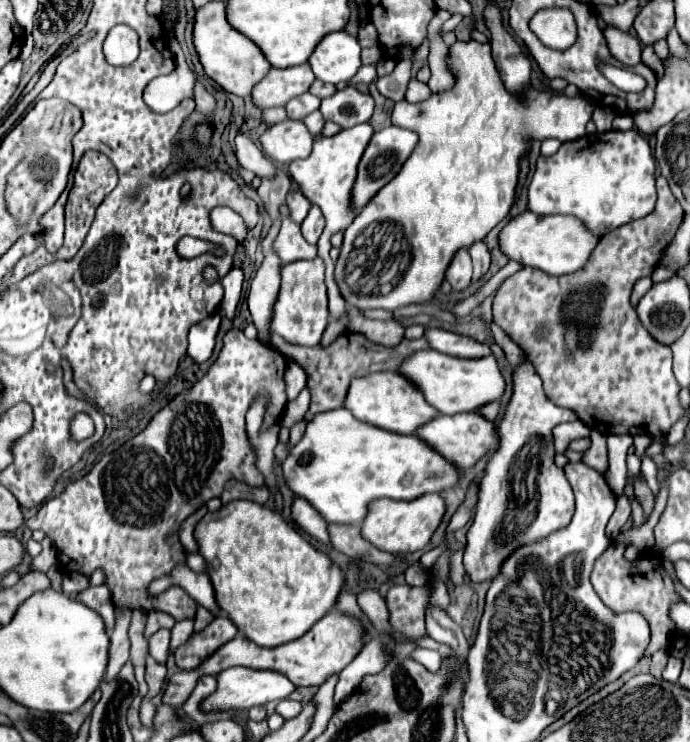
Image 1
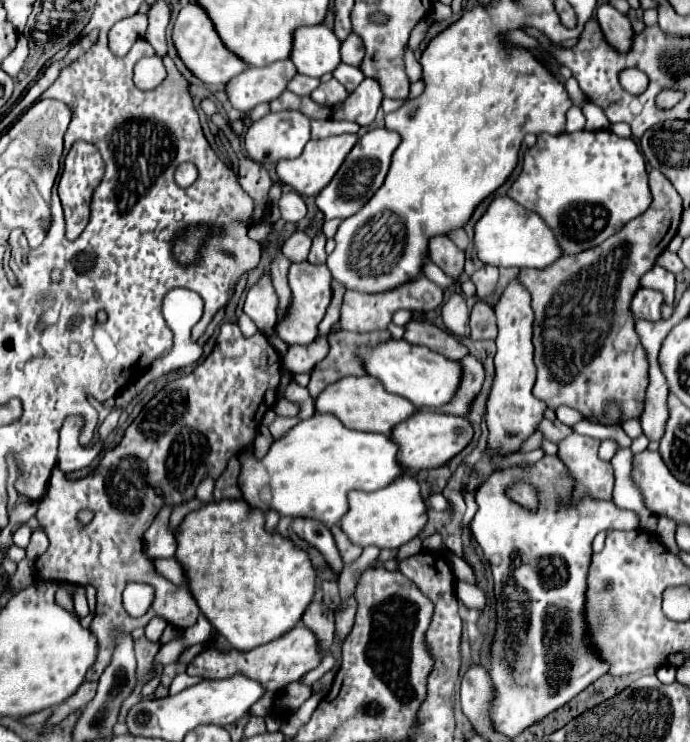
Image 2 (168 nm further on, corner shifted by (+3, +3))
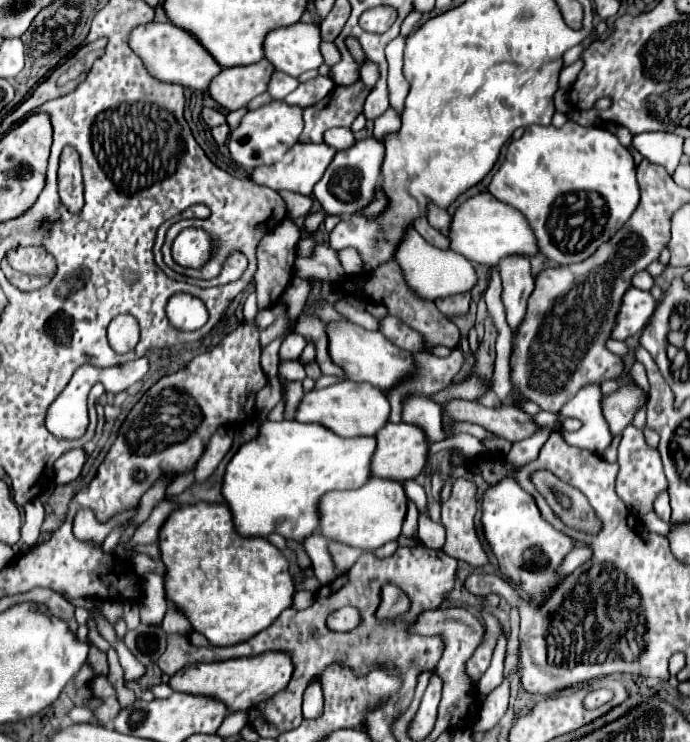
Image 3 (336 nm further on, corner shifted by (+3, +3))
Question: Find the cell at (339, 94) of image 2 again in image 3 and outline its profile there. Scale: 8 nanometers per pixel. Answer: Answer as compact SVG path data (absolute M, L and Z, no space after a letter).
M318 75L312 81L300 83L296 87L296 91L292 91L290 95L284 97L284 101L288 105L298 105L298 107L306 107L306 105L314 105L314 101L322 101L326 97L326 93L330 93L330 89L334 87L334 83L328 77Z

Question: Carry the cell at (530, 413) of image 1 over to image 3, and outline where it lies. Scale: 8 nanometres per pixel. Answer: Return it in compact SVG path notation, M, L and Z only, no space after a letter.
M508 255L500 261L502 277L502 301L506 307L506 317L510 329L518 329L522 317L526 315L526 301L534 289L534 279L530 275L530 259L524 255Z

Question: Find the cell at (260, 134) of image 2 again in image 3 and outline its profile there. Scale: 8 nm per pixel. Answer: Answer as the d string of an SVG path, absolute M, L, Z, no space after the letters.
M270 101L258 109L248 109L246 115L240 119L240 125L230 131L230 157L244 169L254 169L258 165L274 165L286 153L286 149L298 143L302 129L302 109L286 105L284 101Z

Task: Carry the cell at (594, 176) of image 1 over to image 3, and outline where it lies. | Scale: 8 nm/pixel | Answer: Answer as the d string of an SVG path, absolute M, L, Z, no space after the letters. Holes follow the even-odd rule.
M574 121L564 123L560 129L548 125L530 125L518 141L510 141L504 163L492 177L488 191L502 203L518 209L530 229L534 231L540 253L556 265L580 263L588 259L612 233L616 233L626 219L634 213L640 201L640 189L636 181L636 165L626 147L620 145L618 137L602 127L582 127ZM568 195L576 195L574 203L566 203Z

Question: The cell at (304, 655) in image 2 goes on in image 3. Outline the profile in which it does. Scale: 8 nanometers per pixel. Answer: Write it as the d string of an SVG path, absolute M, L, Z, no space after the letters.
M264 653L242 659L228 659L220 663L196 663L180 669L172 675L174 691L206 695L222 701L230 713L248 711L262 701L268 701L274 693L282 691L292 675L292 661L284 653Z

